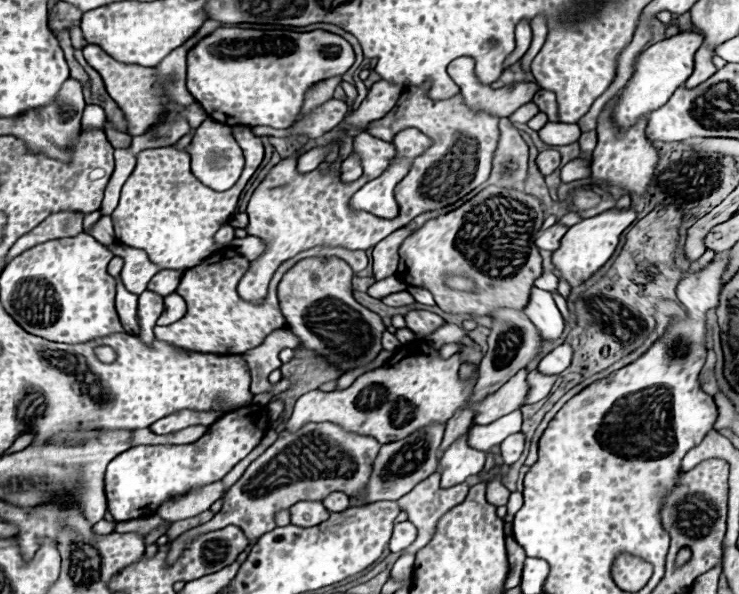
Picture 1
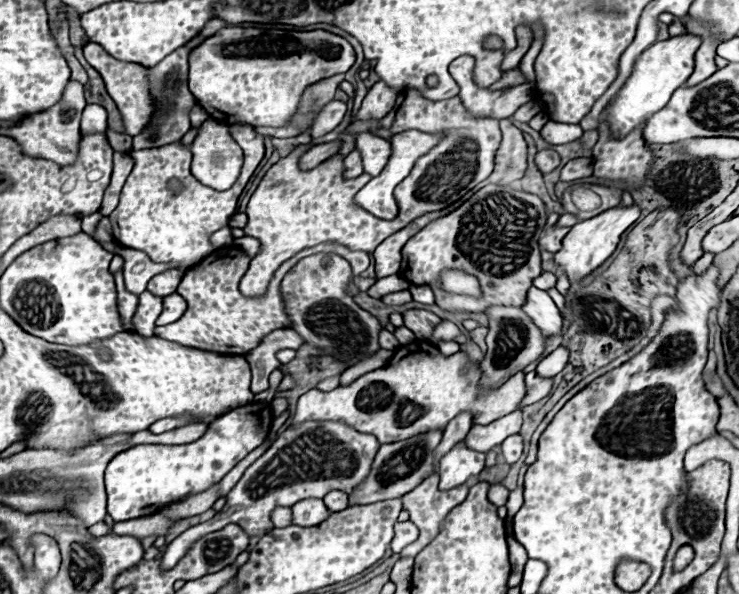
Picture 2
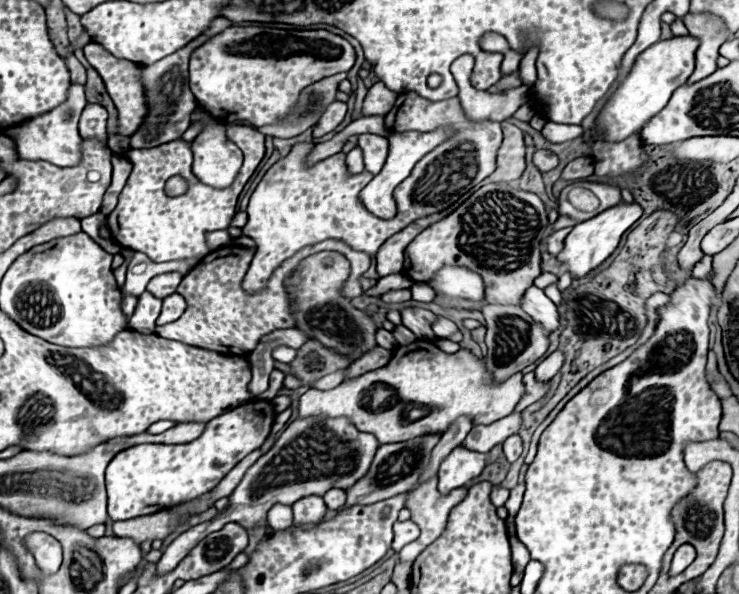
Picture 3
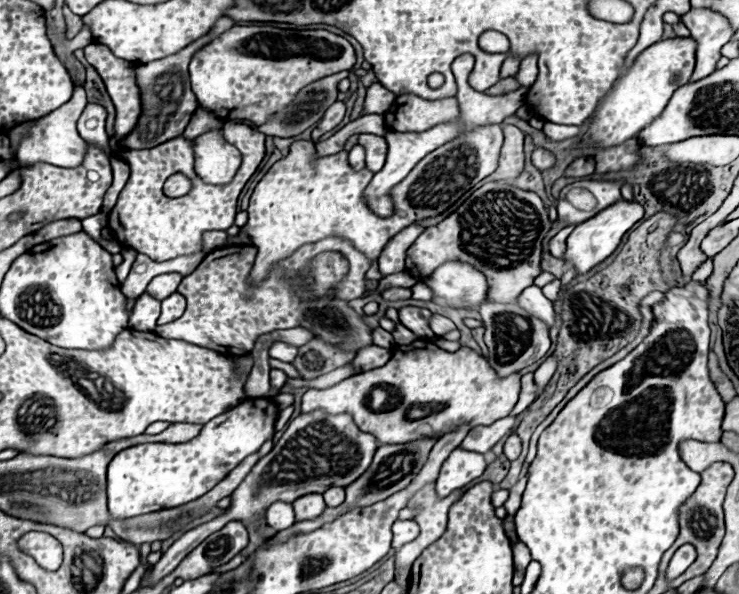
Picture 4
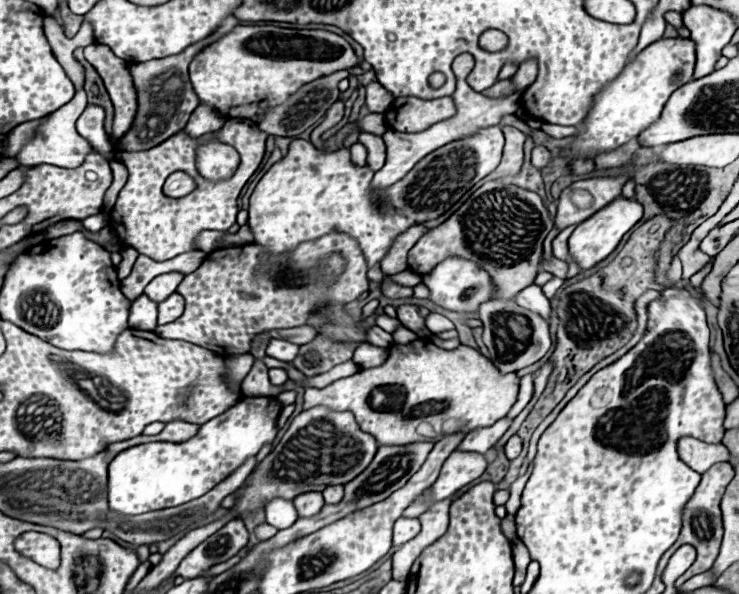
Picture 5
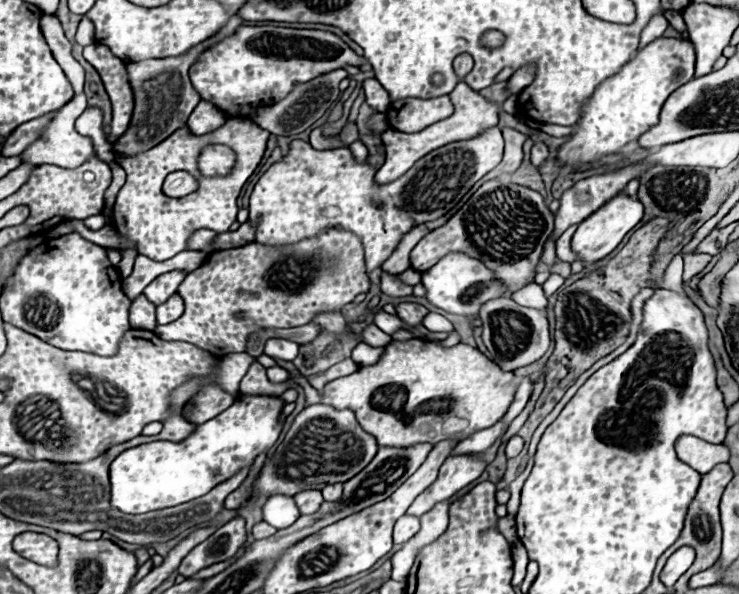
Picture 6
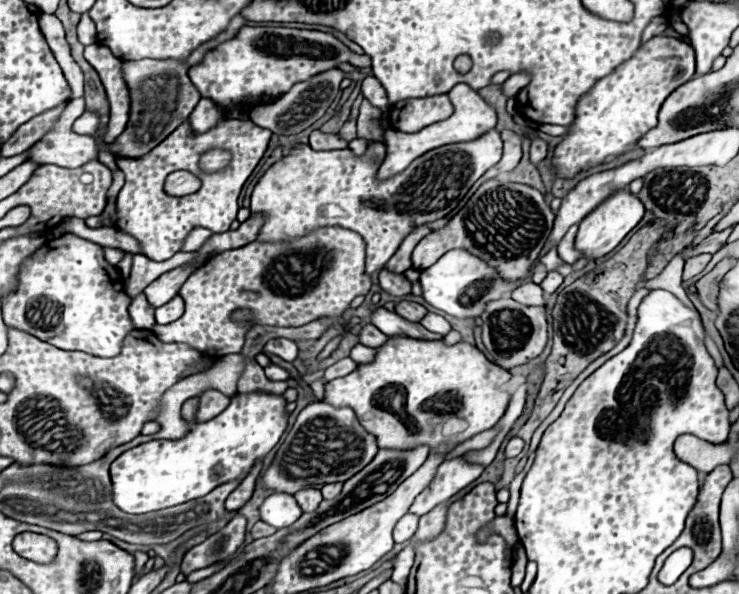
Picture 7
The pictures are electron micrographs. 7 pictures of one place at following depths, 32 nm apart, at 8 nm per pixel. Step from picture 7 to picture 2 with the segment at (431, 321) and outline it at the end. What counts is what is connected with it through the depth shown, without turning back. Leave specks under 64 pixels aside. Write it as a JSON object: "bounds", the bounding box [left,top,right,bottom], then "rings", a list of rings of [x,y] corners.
{"bounds":[430,320,462,346],"rings":[[[444,320],[442,324],[436,326],[434,334],[430,336],[430,342],[432,342],[434,346],[438,346],[440,342],[452,342],[452,340],[456,340],[456,336],[460,336],[460,334],[462,334],[462,330],[460,330],[456,324]]]}

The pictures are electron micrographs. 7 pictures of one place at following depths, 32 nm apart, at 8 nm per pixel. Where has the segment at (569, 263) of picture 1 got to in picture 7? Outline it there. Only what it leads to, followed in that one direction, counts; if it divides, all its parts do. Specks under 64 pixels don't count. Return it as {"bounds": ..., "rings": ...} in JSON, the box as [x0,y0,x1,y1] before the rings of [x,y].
{"bounds":[576,188,644,260],"rings":[[[626,188],[618,190],[580,222],[580,228],[576,234],[576,250],[580,250],[582,256],[588,260],[596,260],[612,252],[624,240],[624,236],[642,220],[642,216],[644,216],[642,202],[634,194],[630,194]]]}

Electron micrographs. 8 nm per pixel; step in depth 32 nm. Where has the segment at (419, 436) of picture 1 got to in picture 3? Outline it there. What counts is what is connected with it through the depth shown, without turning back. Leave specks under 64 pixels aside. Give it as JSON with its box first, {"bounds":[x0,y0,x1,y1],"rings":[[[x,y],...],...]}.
{"bounds":[344,434,440,508],"rings":[[[426,434],[422,438],[412,438],[410,442],[382,444],[374,456],[374,462],[372,462],[368,474],[348,490],[348,500],[346,500],[344,508],[350,508],[354,504],[368,506],[368,504],[404,494],[406,490],[412,490],[416,486],[418,478],[422,476],[422,470],[426,470],[426,466],[430,464],[430,454],[432,454],[432,448],[438,444],[438,438],[440,438],[440,434]]]}

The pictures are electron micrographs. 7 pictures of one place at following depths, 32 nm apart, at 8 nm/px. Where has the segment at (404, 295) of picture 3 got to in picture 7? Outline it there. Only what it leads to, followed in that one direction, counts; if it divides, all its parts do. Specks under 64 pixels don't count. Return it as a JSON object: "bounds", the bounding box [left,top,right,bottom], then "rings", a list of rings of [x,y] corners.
{"bounds":[380,270,412,296],"rings":[[[388,270],[380,272],[380,286],[384,292],[388,292],[392,296],[406,296],[412,292],[412,284],[408,280],[404,280],[402,274],[394,274]]]}

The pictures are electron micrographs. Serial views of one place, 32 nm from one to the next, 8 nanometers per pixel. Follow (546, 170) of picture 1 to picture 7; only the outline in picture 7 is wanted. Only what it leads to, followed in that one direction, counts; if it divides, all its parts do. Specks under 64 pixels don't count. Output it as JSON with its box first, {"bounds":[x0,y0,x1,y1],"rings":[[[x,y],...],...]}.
{"bounds":[530,138,548,164],"rings":[[[538,138],[532,140],[532,144],[530,144],[530,160],[532,160],[532,164],[542,162],[546,156],[548,156],[546,142],[544,140],[538,140]]]}

